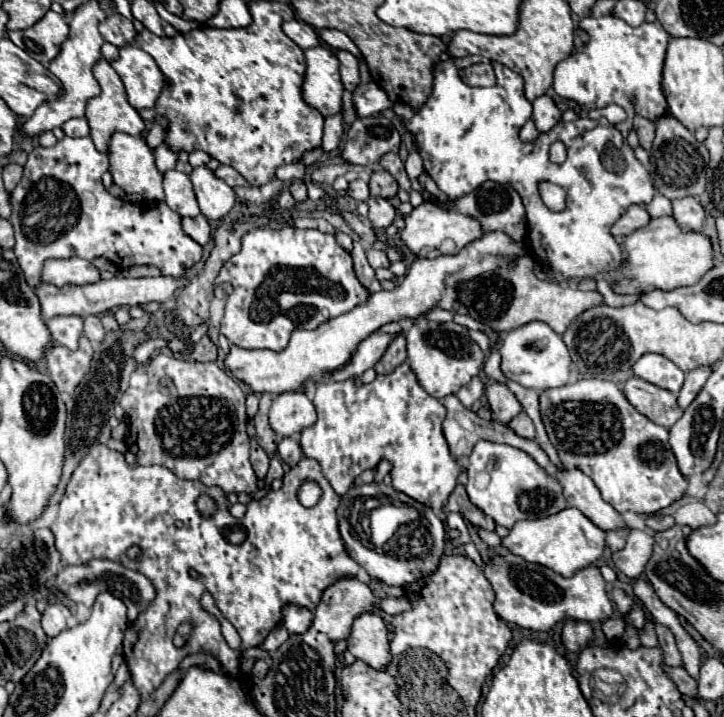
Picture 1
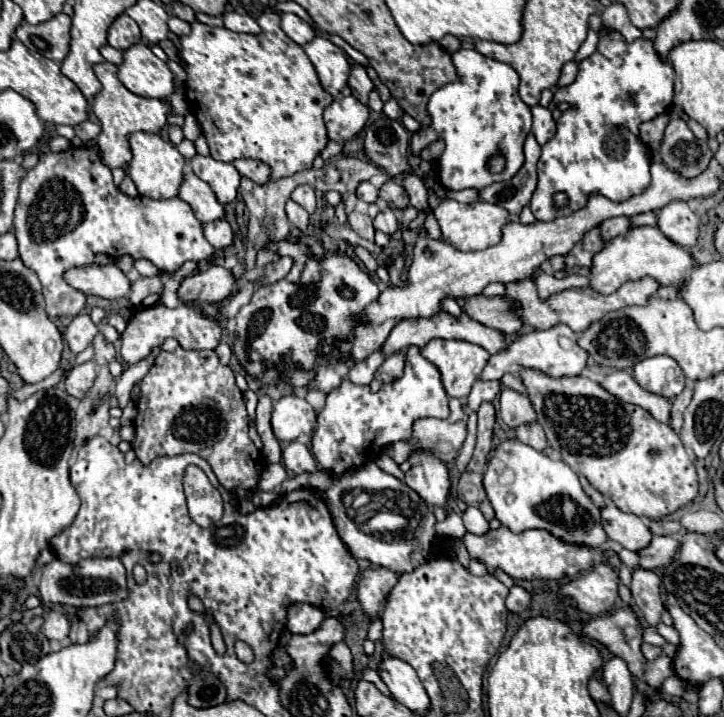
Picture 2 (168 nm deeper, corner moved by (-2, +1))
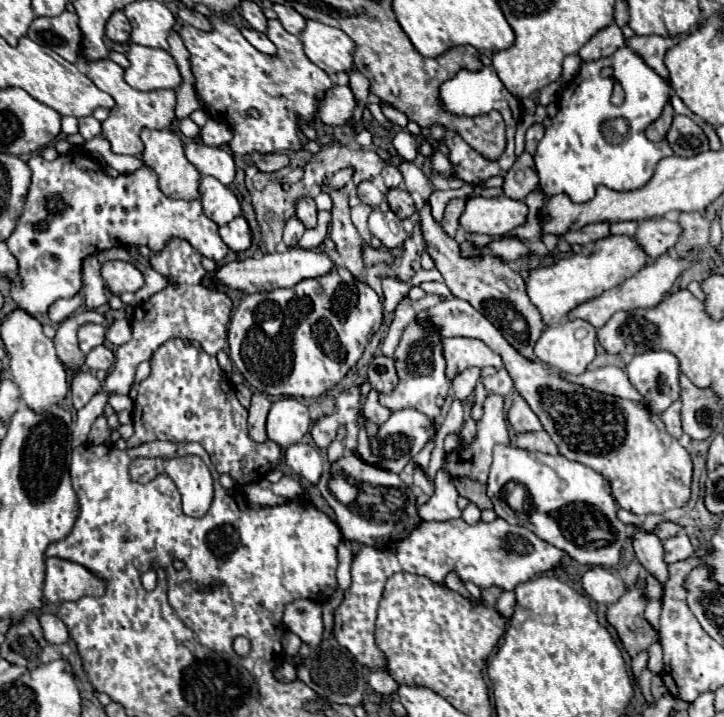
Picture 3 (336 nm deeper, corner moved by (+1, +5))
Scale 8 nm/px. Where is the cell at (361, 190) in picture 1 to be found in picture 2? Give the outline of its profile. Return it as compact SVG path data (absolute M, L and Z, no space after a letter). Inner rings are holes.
M360 182L356 188L356 196L364 202L376 202L378 198L378 188L374 188L370 182Z

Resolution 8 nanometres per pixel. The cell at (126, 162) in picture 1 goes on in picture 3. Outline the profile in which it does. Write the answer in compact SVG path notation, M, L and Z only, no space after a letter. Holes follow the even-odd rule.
M145 128L141 132L141 140L145 144L143 150L143 162L145 166L153 168L159 174L159 184L165 196L169 198L183 198L183 200L195 200L199 198L199 184L201 184L201 172L185 158L183 154L183 142L177 134L171 130L149 130Z

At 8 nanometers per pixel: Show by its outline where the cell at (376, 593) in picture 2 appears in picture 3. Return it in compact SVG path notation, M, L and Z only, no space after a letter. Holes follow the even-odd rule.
M461 518L445 522L421 522L407 538L389 542L387 548L361 546L351 564L351 586L345 590L341 606L335 610L333 636L369 672L387 670L385 654L375 644L375 616L389 576L408 572L427 576L435 584L445 584L445 576L455 572L461 582L473 582L481 590L491 586L513 590L517 584L533 578L535 574L551 570L561 562L561 558L563 552L559 548L537 538L523 526L511 526L503 518L497 518L491 524L477 522L473 526L465 524Z

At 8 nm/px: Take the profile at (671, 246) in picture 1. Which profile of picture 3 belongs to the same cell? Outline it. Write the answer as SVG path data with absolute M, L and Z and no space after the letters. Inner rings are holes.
M609 236L609 238L603 238L603 240L597 240L593 250L589 252L583 252L583 254L571 254L567 258L561 258L557 260L553 266L537 266L529 272L527 280L525 280L525 286L527 286L527 296L529 300L535 304L535 308L539 310L545 326L555 326L559 322L563 322L563 318L573 310L577 308L579 304L587 302L587 300L593 300L595 296L603 294L605 290L611 290L615 288L617 284L625 282L629 276L633 276L639 268L643 268L645 264L649 264L653 260L649 260L645 256L645 252L641 252L641 248L637 248L637 242L629 236Z

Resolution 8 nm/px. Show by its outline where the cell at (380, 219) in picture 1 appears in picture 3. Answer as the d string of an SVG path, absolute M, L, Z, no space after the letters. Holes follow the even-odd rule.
M373 208L369 216L369 230L373 236L381 240L383 248L387 248L389 252L395 252L397 248L401 248L407 238L401 220L391 210L381 212L379 208Z

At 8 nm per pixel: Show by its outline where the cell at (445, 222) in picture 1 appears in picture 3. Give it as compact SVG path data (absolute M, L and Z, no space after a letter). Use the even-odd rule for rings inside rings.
M507 196L495 198L471 198L465 212L459 218L459 224L465 232L503 236L517 226L523 226L527 220L525 200L511 200Z

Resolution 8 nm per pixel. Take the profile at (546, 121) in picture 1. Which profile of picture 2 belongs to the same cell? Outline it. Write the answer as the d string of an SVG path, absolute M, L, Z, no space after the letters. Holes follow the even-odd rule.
M538 104L532 108L532 116L534 116L534 124L532 124L534 136L540 144L546 144L556 134L556 122L552 118L552 112Z

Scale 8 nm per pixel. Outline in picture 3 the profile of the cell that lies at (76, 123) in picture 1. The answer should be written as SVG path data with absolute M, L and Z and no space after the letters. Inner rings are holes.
M93 116L79 118L79 134L81 134L85 140L91 140L91 138L99 136L99 134L101 134L101 122L95 120Z

